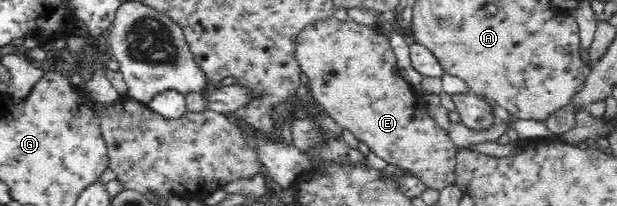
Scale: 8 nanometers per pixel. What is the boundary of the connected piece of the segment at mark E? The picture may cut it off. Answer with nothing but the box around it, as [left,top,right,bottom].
[297,18,456,190]

